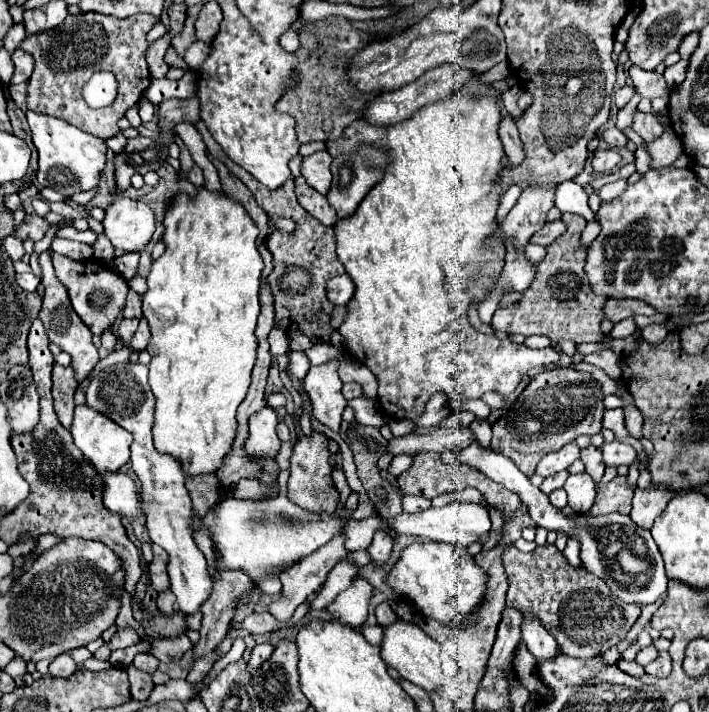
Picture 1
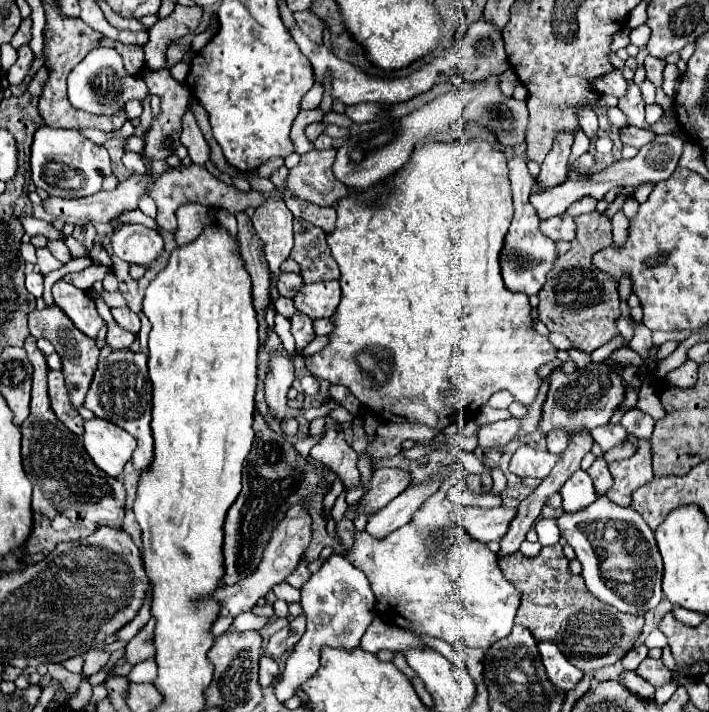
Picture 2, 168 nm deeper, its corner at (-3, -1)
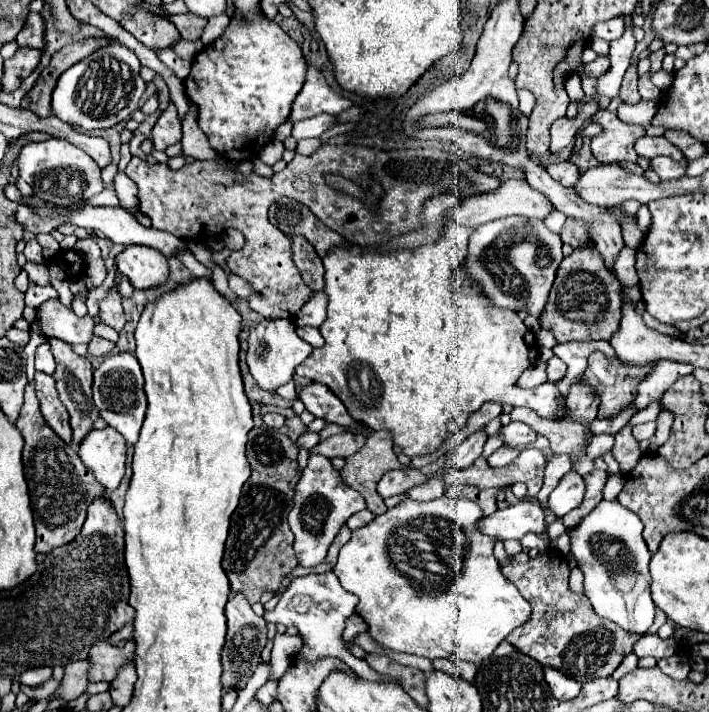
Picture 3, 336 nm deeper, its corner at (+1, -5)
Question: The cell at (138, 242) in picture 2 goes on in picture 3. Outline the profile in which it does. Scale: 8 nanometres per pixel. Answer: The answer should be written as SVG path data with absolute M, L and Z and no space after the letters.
M124 247L116 255L116 267L126 275L136 289L148 289L160 285L168 277L168 259L152 247Z

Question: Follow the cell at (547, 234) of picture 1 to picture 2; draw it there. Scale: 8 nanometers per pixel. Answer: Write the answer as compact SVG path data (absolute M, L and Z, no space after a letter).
M568 213L542 221L540 229L544 229L544 235L550 235L550 239L554 241L572 241L576 237L576 223Z

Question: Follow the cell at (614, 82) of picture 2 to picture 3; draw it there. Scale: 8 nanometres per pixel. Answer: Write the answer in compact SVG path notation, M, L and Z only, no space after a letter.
M600 57L600 59L584 65L584 73L586 73L588 77L592 77L592 79L598 79L600 75L604 75L604 71L606 71L608 67L610 67L610 61L608 61L606 57Z

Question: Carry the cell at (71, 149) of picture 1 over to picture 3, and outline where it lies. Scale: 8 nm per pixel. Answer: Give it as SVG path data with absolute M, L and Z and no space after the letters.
M56 137L40 143L34 141L26 143L18 155L18 169L20 169L20 177L34 189L36 195L56 205L80 203L104 189L98 163L90 159L90 155L78 149L76 145L68 141L60 141Z

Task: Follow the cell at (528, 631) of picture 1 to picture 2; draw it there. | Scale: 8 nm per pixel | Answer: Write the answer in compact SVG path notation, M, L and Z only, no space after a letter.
M538 643L538 647L540 647L540 655L546 667L548 679L566 693L576 689L576 685L584 679L584 673L572 663L568 663L568 659L560 655L560 649L554 643Z

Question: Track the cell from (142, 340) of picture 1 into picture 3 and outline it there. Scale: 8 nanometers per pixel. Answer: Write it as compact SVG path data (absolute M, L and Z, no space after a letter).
M94 337L94 339L88 343L88 355L104 357L104 355L108 355L108 353L110 353L114 347L116 347L116 343L112 343L112 341L108 341L108 339Z

